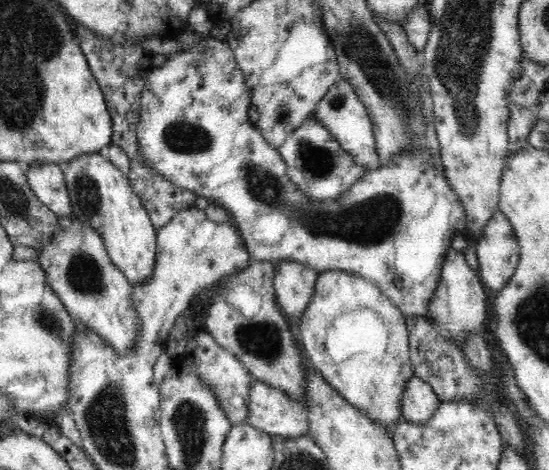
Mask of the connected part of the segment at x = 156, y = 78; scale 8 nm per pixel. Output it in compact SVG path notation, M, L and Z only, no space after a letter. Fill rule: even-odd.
M207 36L189 50L175 54L152 68L141 95L136 138L146 166L198 196L216 199L218 205L232 213L240 236L244 238L244 245L254 259L296 261L319 273L342 270L358 274L374 282L405 316L420 315L426 318L430 299L440 283L445 255L452 248L454 235L468 227L468 218L464 215L464 204L450 187L444 168L437 169L432 164L425 141L426 125L420 108L420 90L414 76L405 72L405 78L409 92L415 97L407 127L412 149L405 156L396 155L377 170L366 170L348 191L332 196L332 203L328 203L326 195L326 201L320 201L320 207L316 209L312 209L313 198L304 195L289 178L279 151L271 147L258 127L248 120L248 111L253 103L242 70L226 40ZM274 211L284 211L289 219L289 228L276 245L264 245L254 239L252 227L258 215L270 215Z

